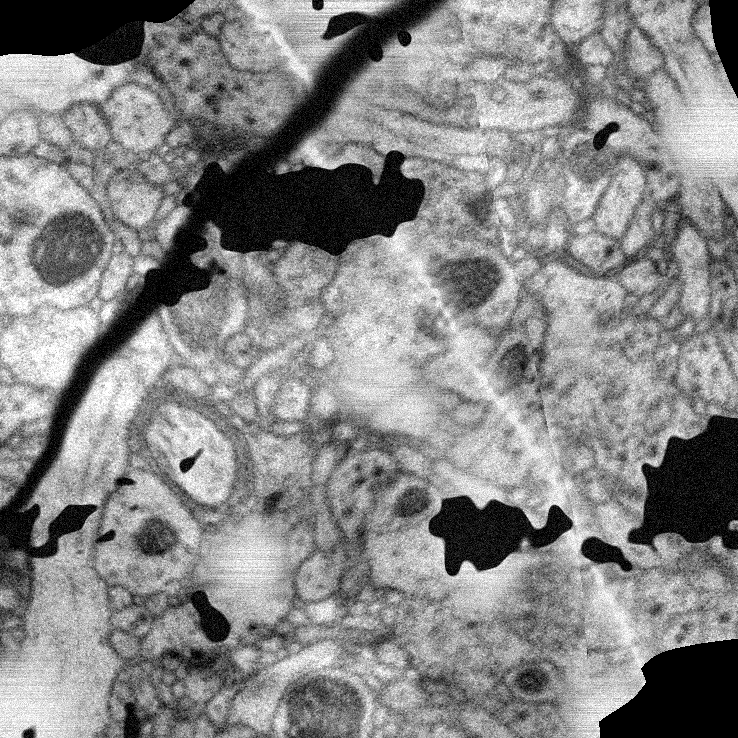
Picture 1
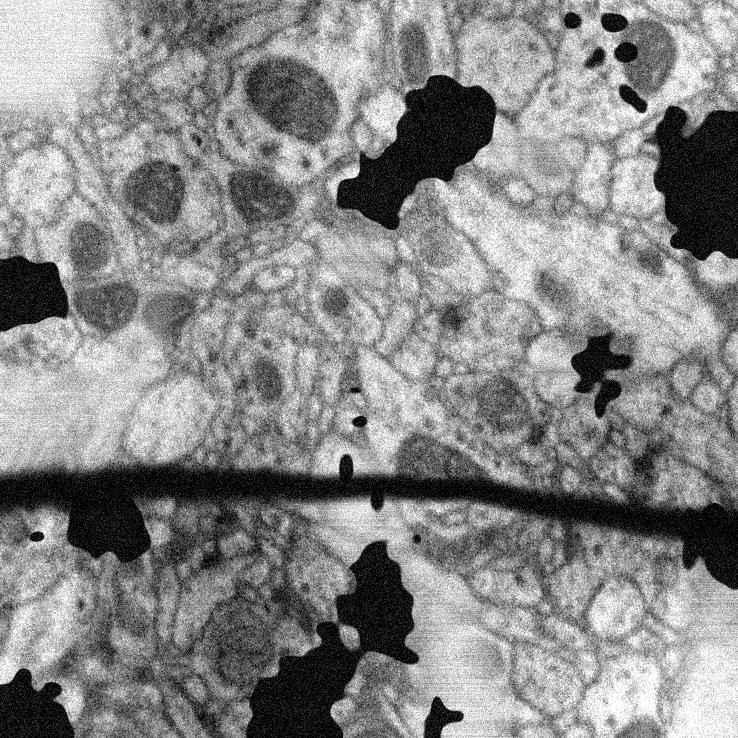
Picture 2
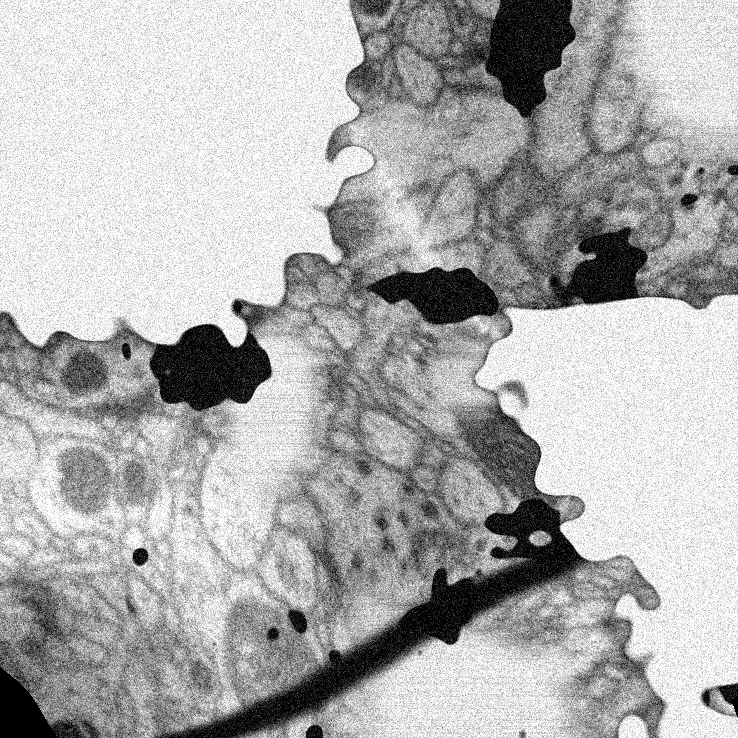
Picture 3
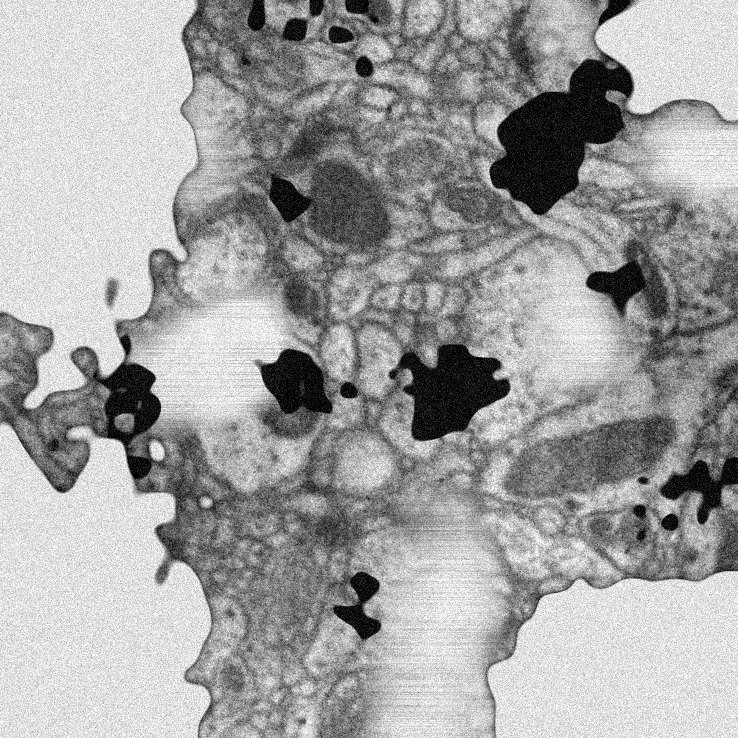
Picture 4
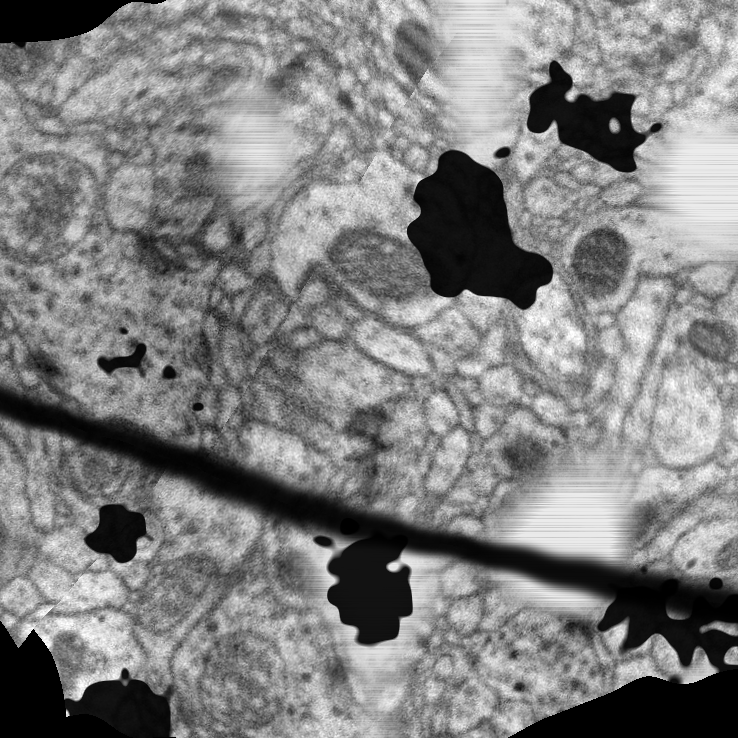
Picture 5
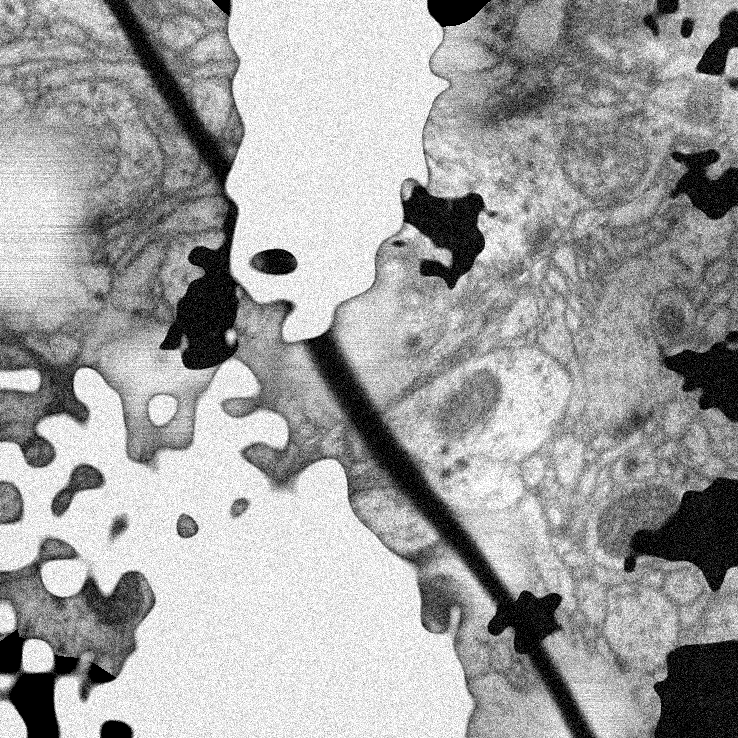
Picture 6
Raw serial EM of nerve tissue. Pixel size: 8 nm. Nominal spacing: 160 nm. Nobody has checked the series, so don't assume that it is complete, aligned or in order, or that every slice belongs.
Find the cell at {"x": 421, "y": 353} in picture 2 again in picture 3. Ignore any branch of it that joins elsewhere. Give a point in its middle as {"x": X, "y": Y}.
{"x": 345, "y": 328}

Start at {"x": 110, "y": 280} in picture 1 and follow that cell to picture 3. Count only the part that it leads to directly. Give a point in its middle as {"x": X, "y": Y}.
{"x": 379, "y": 46}

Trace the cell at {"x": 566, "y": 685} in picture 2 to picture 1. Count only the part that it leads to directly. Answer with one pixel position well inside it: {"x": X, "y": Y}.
{"x": 644, "y": 57}

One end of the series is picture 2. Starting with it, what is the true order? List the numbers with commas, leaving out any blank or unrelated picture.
2, 3, 1, 6, 5, 4

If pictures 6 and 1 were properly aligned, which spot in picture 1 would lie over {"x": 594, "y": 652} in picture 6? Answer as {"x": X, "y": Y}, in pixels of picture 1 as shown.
{"x": 197, "y": 727}

